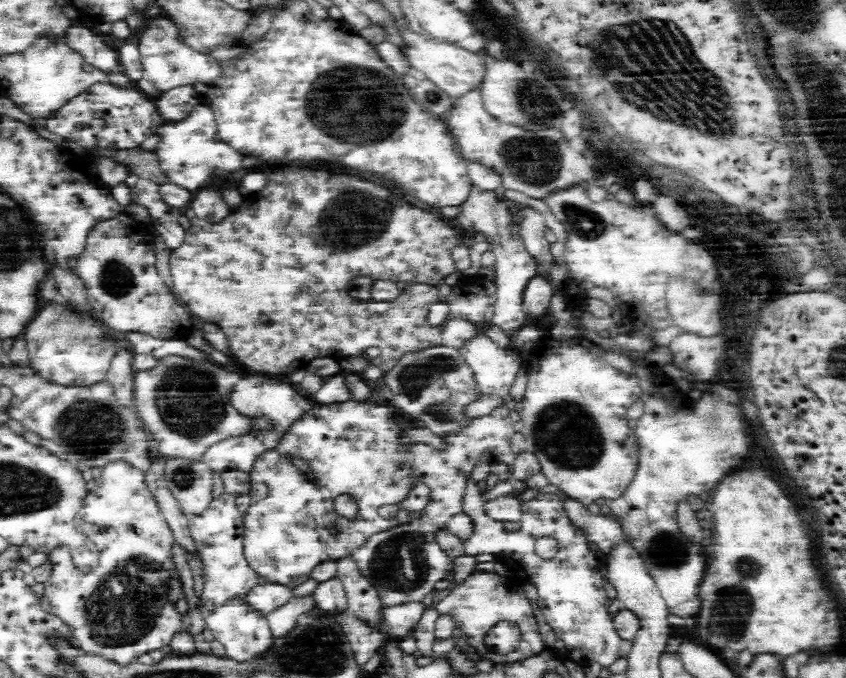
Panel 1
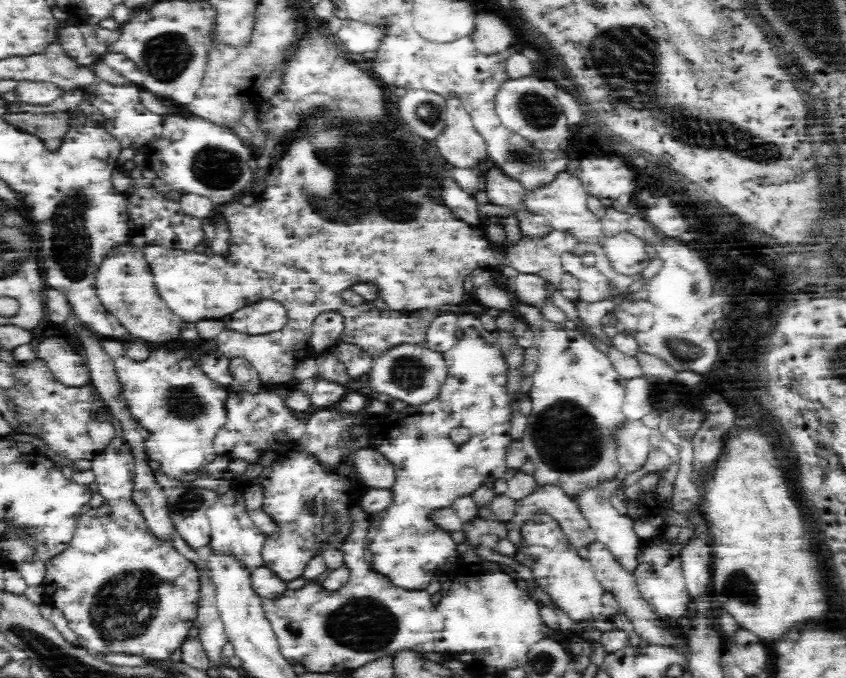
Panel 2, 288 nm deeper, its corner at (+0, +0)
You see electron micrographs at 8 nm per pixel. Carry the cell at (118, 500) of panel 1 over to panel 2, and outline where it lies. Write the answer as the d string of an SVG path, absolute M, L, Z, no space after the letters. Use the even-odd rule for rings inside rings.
M114 438L110 442L110 446L98 454L94 460L92 460L92 472L96 476L96 484L98 484L98 492L102 494L104 498L104 504L100 508L92 508L88 512L84 512L80 518L78 518L78 526L76 526L76 532L74 532L74 540L70 542L70 548L66 548L64 552L60 552L60 556L54 556L52 560L46 562L46 576L44 576L44 582L42 582L42 588L46 590L44 594L44 604L52 606L52 608L58 608L64 612L66 620L68 620L68 626L70 630L78 636L78 642L80 642L80 648L86 648L92 656L108 656L108 654L136 654L136 656L144 656L148 662L158 662L158 660L166 660L168 656L172 656L172 652L176 648L182 646L182 642L188 638L188 630L194 626L196 622L196 602L198 602L198 590L200 590L200 578L198 578L198 568L194 566L194 562L186 560L184 556L180 556L176 552L174 546L166 544L164 540L158 540L158 536L154 536L154 532L148 528L146 524L146 518L142 516L142 510L138 508L138 504L134 504L132 500L132 494L134 494L134 456L130 454L130 448L124 444L122 438Z

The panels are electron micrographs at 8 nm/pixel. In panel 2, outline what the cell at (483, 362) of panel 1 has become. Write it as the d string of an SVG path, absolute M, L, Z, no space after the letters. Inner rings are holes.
M472 314L458 316L458 328L462 330L462 338L458 344L454 344L444 356L448 364L448 378L442 384L442 390L438 398L432 400L432 404L422 406L408 406L402 412L390 412L386 416L370 416L370 434L374 438L374 448L394 466L396 482L392 486L394 502L370 516L370 520L380 520L380 532L370 542L372 564L370 568L378 572L380 576L386 576L388 582L394 588L402 588L408 592L424 592L432 580L438 580L436 574L440 574L442 566L454 564L458 560L456 542L450 538L448 532L440 530L438 524L430 518L430 514L440 512L444 508L452 508L458 498L466 498L472 494L478 486L492 488L496 480L500 480L506 472L506 448L514 442L510 436L514 412L512 412L512 400L506 392L506 362L498 348L498 344L492 338L492 332L484 332L480 326L480 320ZM458 426L462 426L462 442L464 444L452 444L450 430L454 428L456 434L460 434Z

